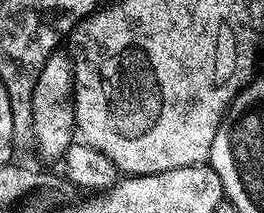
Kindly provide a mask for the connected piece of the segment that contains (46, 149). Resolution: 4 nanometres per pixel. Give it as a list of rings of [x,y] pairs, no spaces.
[[[57,51],[50,55],[44,65],[39,66],[36,86],[32,89],[32,129],[36,132],[36,145],[46,160],[63,158],[64,153],[77,140],[76,127],[76,70],[67,52]]]

